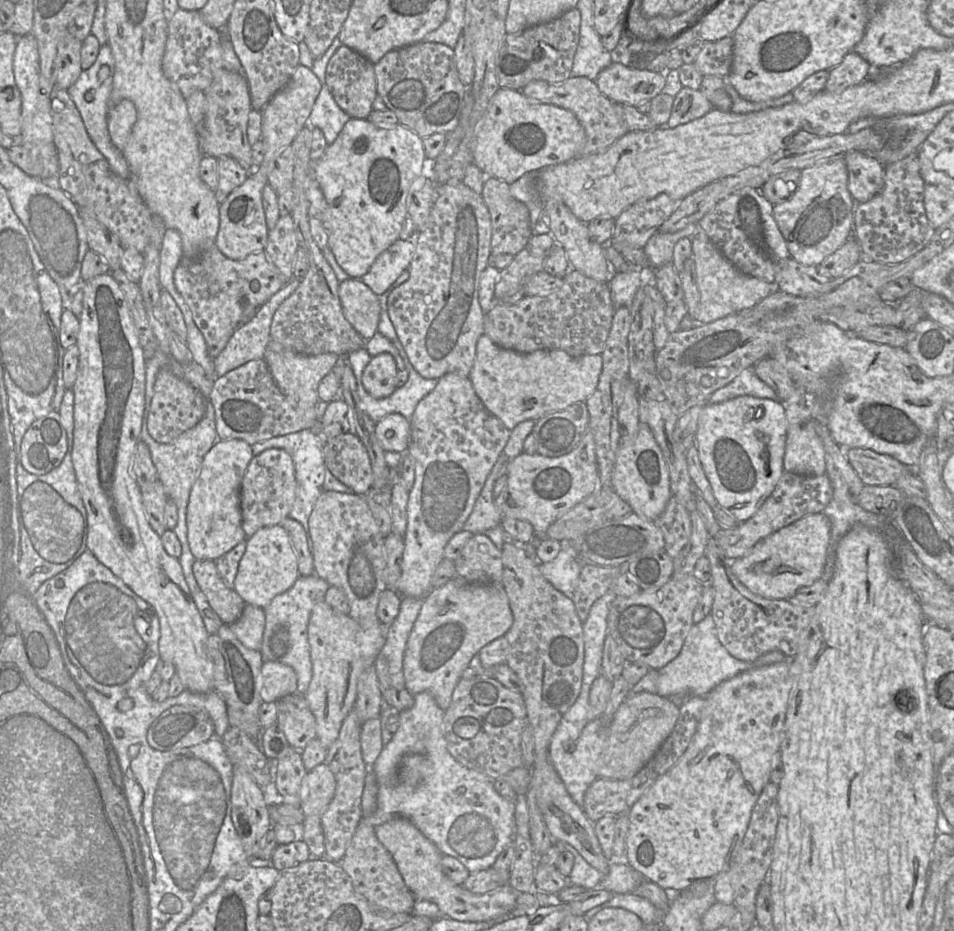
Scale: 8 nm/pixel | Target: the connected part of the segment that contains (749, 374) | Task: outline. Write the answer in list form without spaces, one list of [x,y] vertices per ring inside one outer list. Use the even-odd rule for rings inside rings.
[[[744,369],[733,381],[716,390],[710,403],[721,403],[742,395],[779,400],[775,391],[763,382],[752,369]]]

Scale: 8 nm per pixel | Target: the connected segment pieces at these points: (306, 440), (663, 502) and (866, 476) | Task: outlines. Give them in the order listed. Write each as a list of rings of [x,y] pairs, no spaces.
[[[303,429],[295,433],[273,437],[251,446],[254,455],[258,455],[266,449],[279,448],[285,450],[291,456],[295,470],[296,492],[295,500],[288,517],[296,520],[303,526],[310,552],[312,549],[312,541],[309,534],[308,520],[319,495],[329,483],[328,472],[323,456],[324,444],[325,440],[316,430]]]
[[[640,422],[637,433],[632,439],[624,439],[624,441],[620,442],[619,437],[619,447],[616,452],[611,482],[616,494],[630,505],[633,513],[647,520],[655,521],[665,510],[672,496],[670,476],[662,451],[648,425]]]
[[[867,448],[845,450],[851,466],[865,485],[895,485],[910,467],[887,454],[877,453]]]

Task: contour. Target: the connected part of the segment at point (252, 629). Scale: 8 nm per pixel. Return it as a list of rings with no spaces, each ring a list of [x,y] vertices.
[[[246,604],[240,618],[228,625],[246,648],[260,651],[265,627],[265,615],[262,608]]]

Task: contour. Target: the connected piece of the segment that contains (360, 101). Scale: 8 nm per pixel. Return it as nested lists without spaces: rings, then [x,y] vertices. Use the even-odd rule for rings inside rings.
[[[341,45],[330,58],[325,73],[326,85],[337,105],[351,118],[368,118],[378,96],[374,63],[359,52]]]

